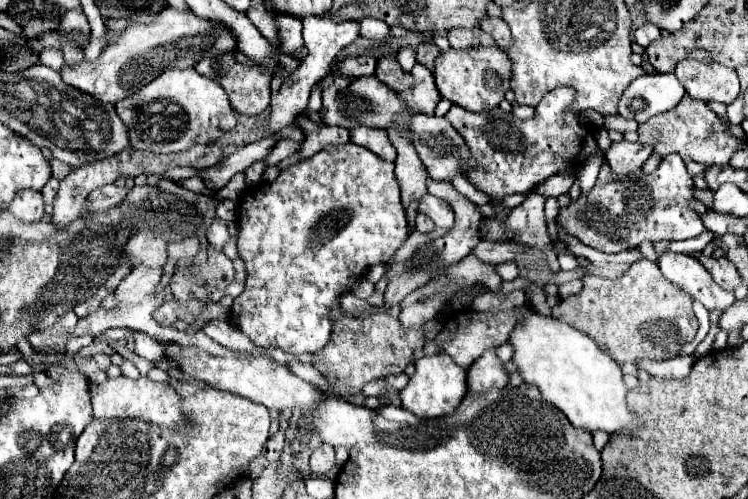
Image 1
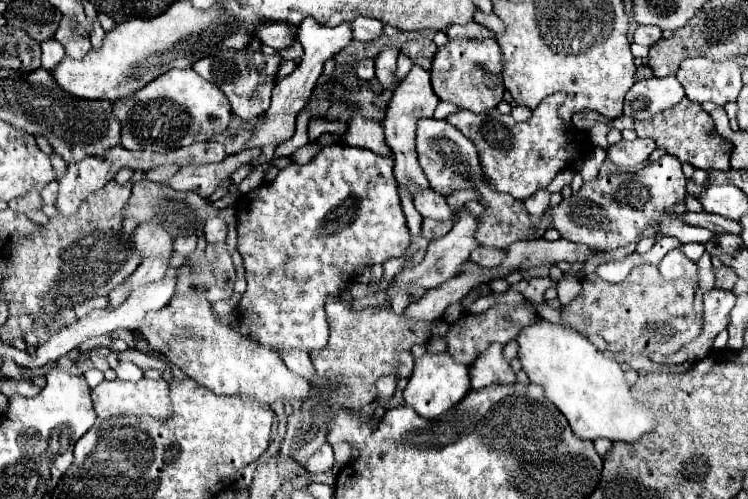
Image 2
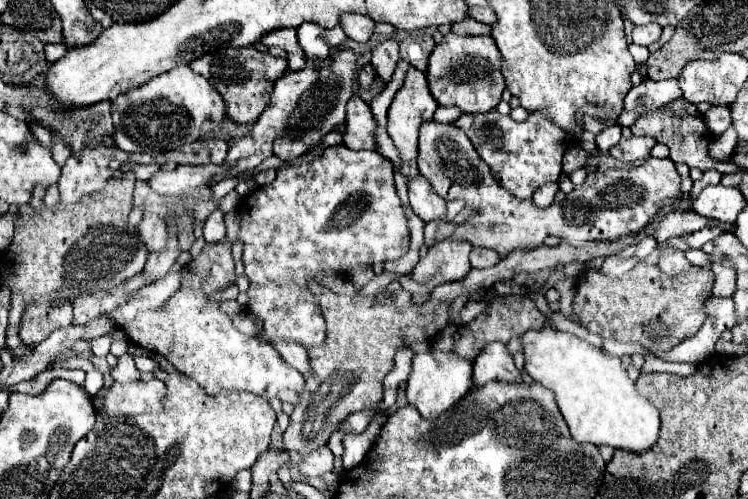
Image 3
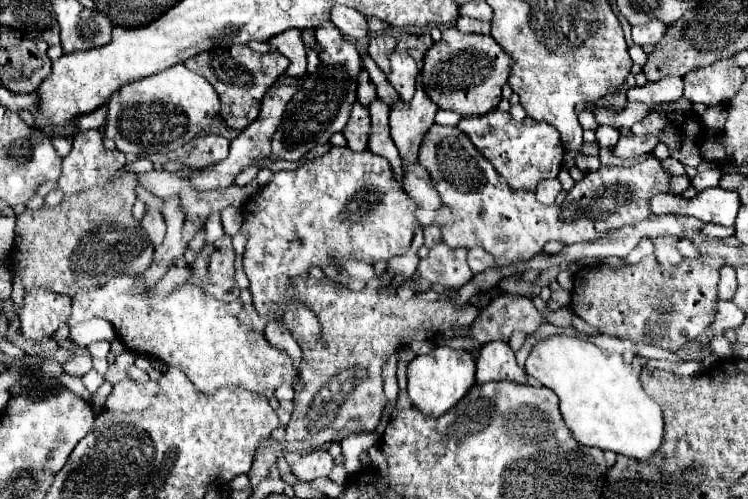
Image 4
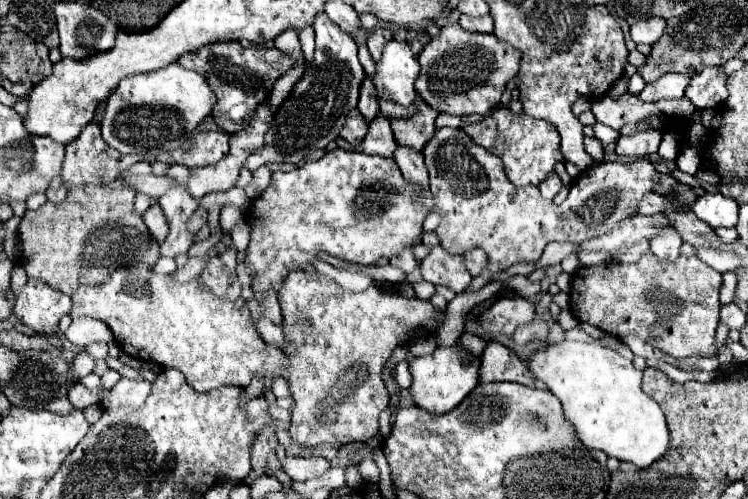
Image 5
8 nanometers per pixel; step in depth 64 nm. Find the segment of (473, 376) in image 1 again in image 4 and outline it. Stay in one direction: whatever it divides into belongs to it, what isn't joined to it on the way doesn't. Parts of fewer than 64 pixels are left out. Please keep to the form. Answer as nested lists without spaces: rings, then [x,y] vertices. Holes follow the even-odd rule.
[[[506,342],[484,344],[476,360],[476,384],[492,380],[512,380],[526,384],[526,372],[516,364],[514,352]]]

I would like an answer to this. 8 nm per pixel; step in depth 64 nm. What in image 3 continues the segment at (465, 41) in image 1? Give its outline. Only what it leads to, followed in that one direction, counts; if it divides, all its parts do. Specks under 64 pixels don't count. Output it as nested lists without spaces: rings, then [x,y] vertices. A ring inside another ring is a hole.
[[[466,18],[464,22],[452,24],[450,32],[458,34],[458,36],[488,36],[492,32],[492,28],[486,26],[486,24],[482,24],[482,22],[476,22],[472,18]]]

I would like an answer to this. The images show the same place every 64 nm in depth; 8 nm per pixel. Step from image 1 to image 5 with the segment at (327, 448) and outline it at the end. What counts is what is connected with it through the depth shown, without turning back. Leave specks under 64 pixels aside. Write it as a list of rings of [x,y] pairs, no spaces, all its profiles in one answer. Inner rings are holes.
[[[312,456],[312,458],[286,458],[284,460],[284,472],[292,478],[292,480],[310,480],[310,478],[318,478],[324,472],[330,470],[330,460],[320,458],[320,456]]]

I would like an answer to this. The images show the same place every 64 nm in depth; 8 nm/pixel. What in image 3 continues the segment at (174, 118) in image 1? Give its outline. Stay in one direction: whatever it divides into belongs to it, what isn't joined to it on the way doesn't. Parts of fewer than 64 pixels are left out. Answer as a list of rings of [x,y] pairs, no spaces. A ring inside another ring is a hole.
[[[176,66],[170,72],[164,72],[156,78],[152,78],[148,84],[138,86],[136,90],[130,90],[116,100],[112,100],[112,120],[114,120],[114,142],[118,148],[124,152],[150,152],[150,154],[160,154],[160,152],[170,152],[174,148],[180,148],[184,144],[190,144],[198,138],[204,138],[208,132],[214,132],[226,122],[226,104],[216,92],[216,88],[206,82],[200,74],[192,72],[190,66]]]

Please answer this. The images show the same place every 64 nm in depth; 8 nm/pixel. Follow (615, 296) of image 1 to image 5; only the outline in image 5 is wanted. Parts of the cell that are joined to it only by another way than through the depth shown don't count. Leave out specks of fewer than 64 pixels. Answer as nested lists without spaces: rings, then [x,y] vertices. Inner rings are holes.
[[[648,252],[636,264],[612,262],[612,264],[578,268],[572,278],[570,308],[580,322],[590,322],[616,338],[638,334],[642,340],[656,344],[656,348],[668,352],[674,358],[684,358],[692,354],[716,356],[718,348],[714,344],[714,334],[720,314],[720,302],[718,302],[720,284],[722,284],[722,274],[712,270],[696,256],[680,254],[676,262],[662,262],[652,252]]]

